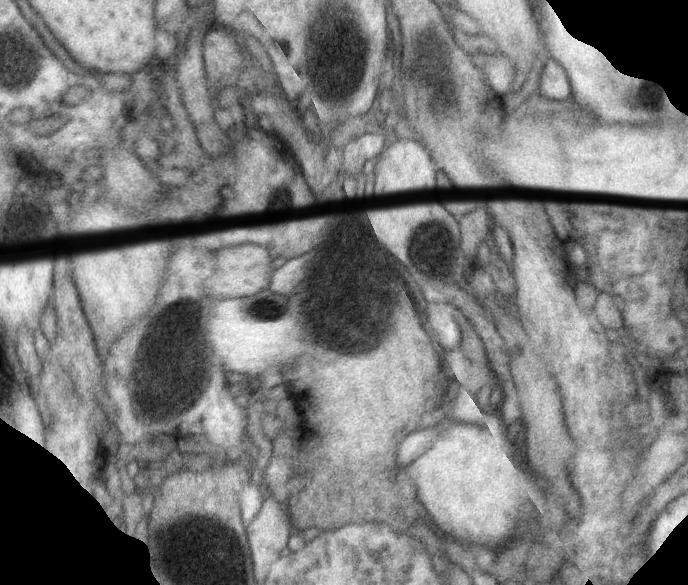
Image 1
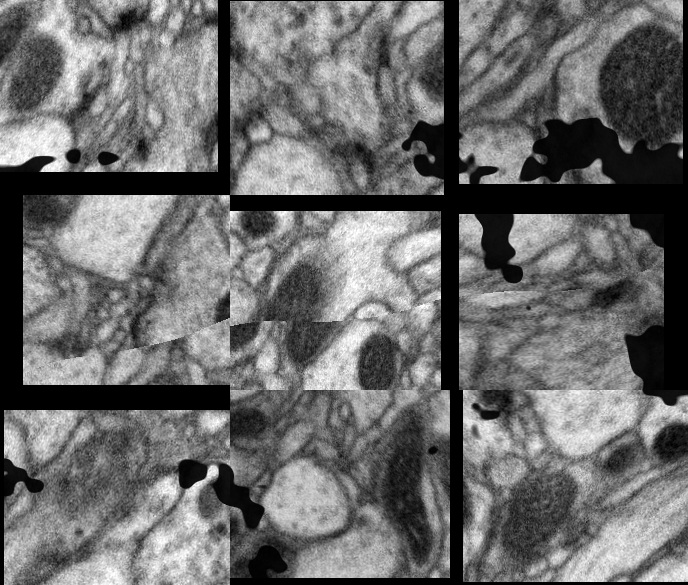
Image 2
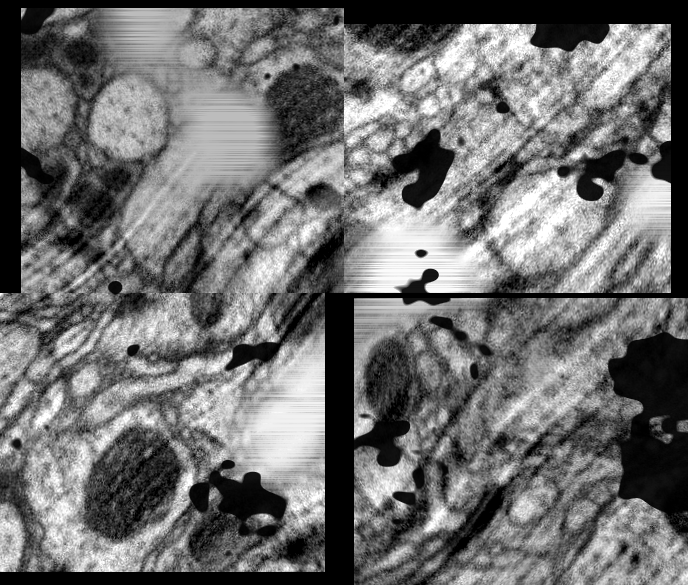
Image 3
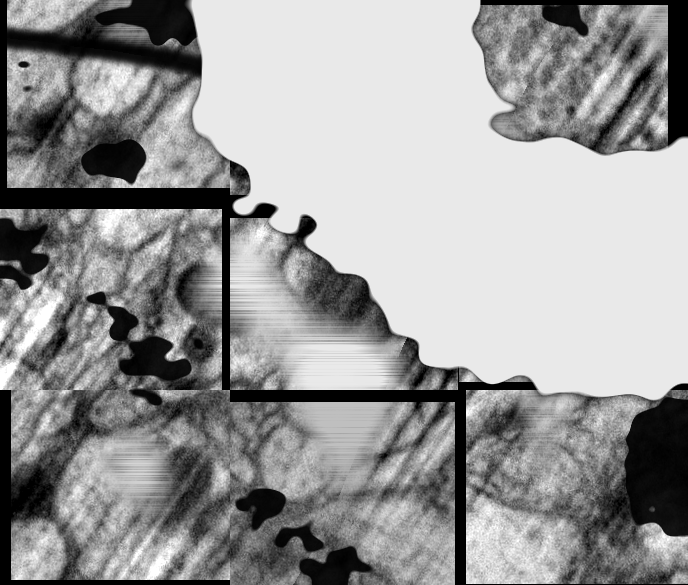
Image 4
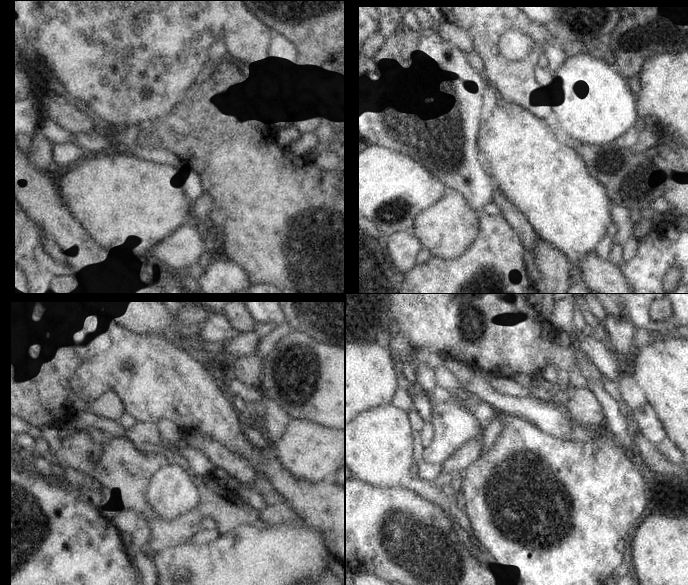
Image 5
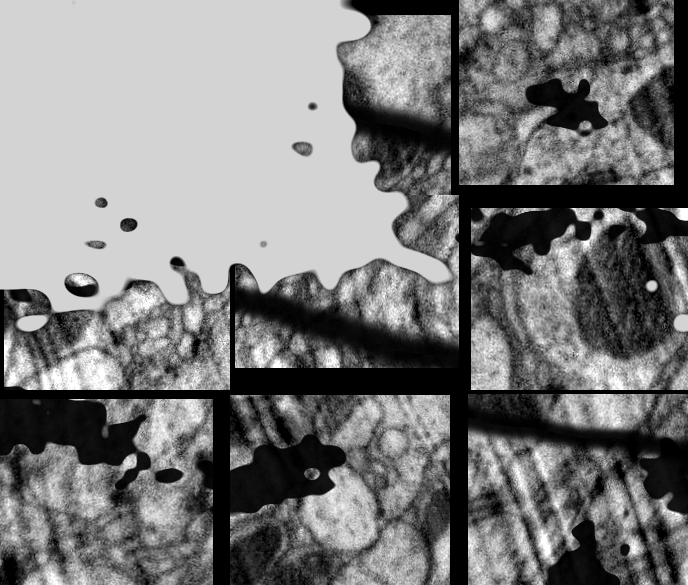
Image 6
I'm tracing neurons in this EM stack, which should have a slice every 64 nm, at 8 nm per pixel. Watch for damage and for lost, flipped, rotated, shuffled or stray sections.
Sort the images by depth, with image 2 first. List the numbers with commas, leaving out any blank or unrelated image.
2, 6, 3, 5, 1, 4

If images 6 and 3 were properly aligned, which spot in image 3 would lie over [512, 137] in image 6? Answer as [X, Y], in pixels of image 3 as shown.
[548, 573]

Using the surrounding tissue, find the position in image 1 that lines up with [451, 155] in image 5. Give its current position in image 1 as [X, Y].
[171, 317]

